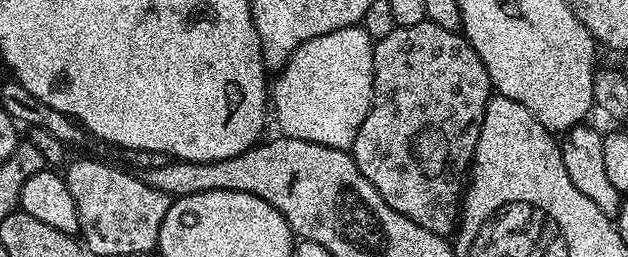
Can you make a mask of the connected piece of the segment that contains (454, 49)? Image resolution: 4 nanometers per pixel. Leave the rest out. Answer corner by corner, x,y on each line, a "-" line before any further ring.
428,20
410,26
396,26
389,35
376,39
373,43
373,107
367,112
367,116
359,128
359,136
355,136
351,147
351,153
359,172
363,172
363,176
367,176
367,180
371,180
371,184
375,184
375,192
379,192
379,196
383,196
383,200
387,200
387,204
391,204
391,208
395,208
395,212
415,220
415,224
419,224
431,232
442,236
452,235
459,226
463,191
467,185
467,175
473,165
473,153
479,144
479,132
483,128
483,116
490,97
491,83
487,68
483,64
483,60
479,60
475,48
463,33
448,30

